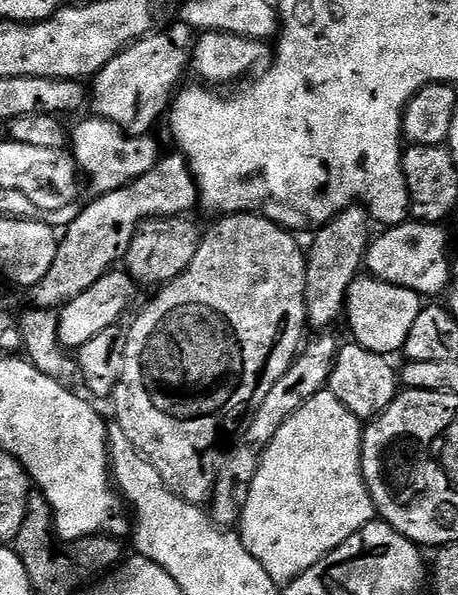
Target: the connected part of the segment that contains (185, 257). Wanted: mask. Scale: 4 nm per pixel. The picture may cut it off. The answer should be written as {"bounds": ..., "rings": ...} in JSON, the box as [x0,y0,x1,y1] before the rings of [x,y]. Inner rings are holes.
{"bounds":[123,217,202,285],"rings":[[[189,217],[146,219],[137,228],[137,236],[131,241],[123,257],[123,267],[134,283],[164,285],[179,277],[195,261],[195,253],[201,244],[202,228],[197,228]],[[125,263],[125,264],[124,264]]]}

